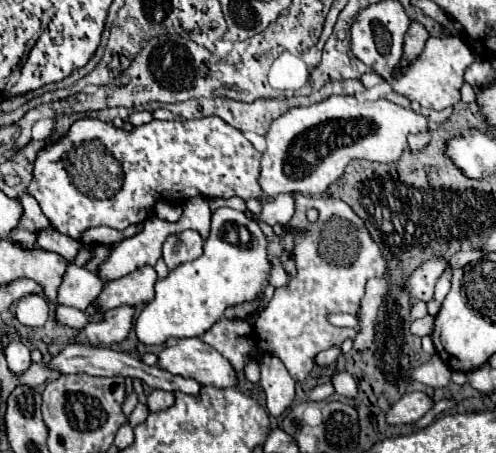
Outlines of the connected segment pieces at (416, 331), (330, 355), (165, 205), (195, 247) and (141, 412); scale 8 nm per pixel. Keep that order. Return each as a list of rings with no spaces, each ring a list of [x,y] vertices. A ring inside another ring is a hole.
[[[427,315],[424,318],[417,319],[412,322],[410,326],[410,332],[413,335],[423,337],[426,335],[431,335],[434,329],[435,318],[431,317],[431,315]]]
[[[333,346],[326,351],[320,351],[315,358],[315,363],[321,367],[328,366],[334,362],[334,359],[337,359],[340,354],[339,347]]]
[[[158,202],[155,209],[154,214],[156,217],[162,220],[170,221],[170,222],[176,222],[182,215],[182,207],[181,206],[175,206],[173,208],[173,203],[168,202]]]
[[[182,231],[178,235],[170,235],[164,241],[162,247],[164,255],[162,259],[166,261],[168,269],[176,269],[178,265],[186,263],[186,261],[194,261],[202,255],[204,251],[204,239],[200,237],[198,231]]]
[[[138,403],[136,409],[128,415],[128,423],[130,423],[130,427],[136,427],[136,425],[144,423],[146,417],[148,417],[148,409],[146,409],[146,405],[140,405],[140,403]]]

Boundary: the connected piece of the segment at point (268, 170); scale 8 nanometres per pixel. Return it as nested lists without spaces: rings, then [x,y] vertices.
[[[334,95],[310,107],[294,107],[274,119],[266,133],[268,149],[262,155],[260,187],[264,195],[280,193],[320,195],[354,159],[394,163],[408,147],[410,133],[428,131],[428,119],[388,99],[366,101],[350,95]]]

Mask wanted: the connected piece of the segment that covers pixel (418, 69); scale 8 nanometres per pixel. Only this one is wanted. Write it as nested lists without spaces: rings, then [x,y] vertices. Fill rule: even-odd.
[[[456,35],[448,39],[428,39],[424,51],[408,67],[400,69],[400,95],[410,101],[418,101],[422,107],[444,109],[454,107],[460,101],[460,87],[464,83],[464,69],[476,59],[470,45]]]

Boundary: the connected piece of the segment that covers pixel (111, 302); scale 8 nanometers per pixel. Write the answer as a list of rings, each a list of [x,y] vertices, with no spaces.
[[[144,265],[116,281],[106,283],[94,303],[98,303],[104,311],[120,307],[120,305],[148,303],[154,297],[156,281],[158,281],[158,275],[156,275],[154,267]]]

